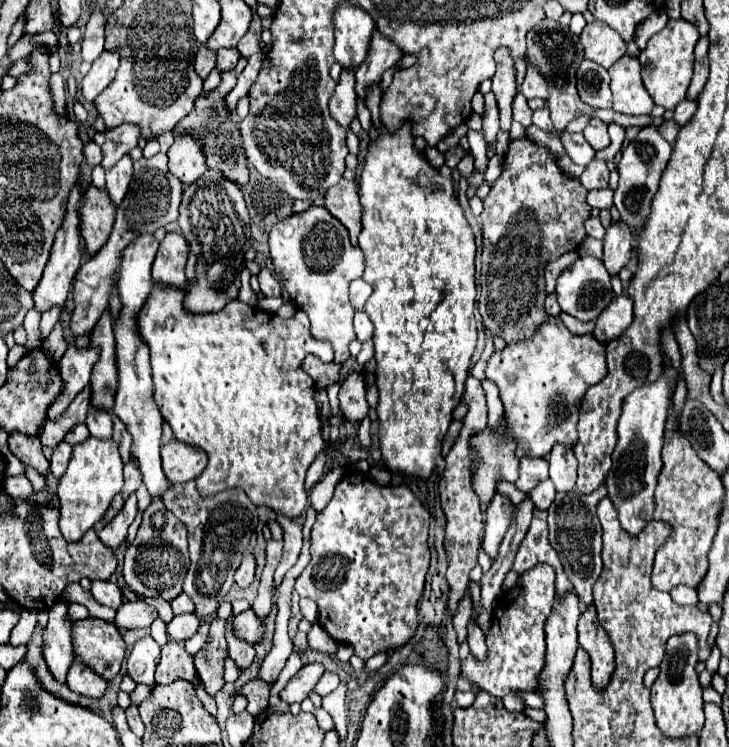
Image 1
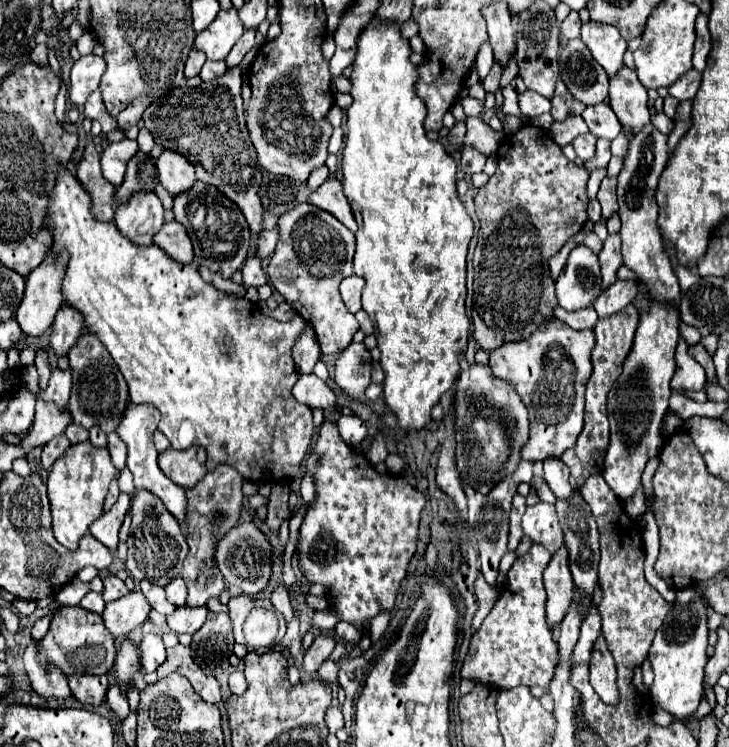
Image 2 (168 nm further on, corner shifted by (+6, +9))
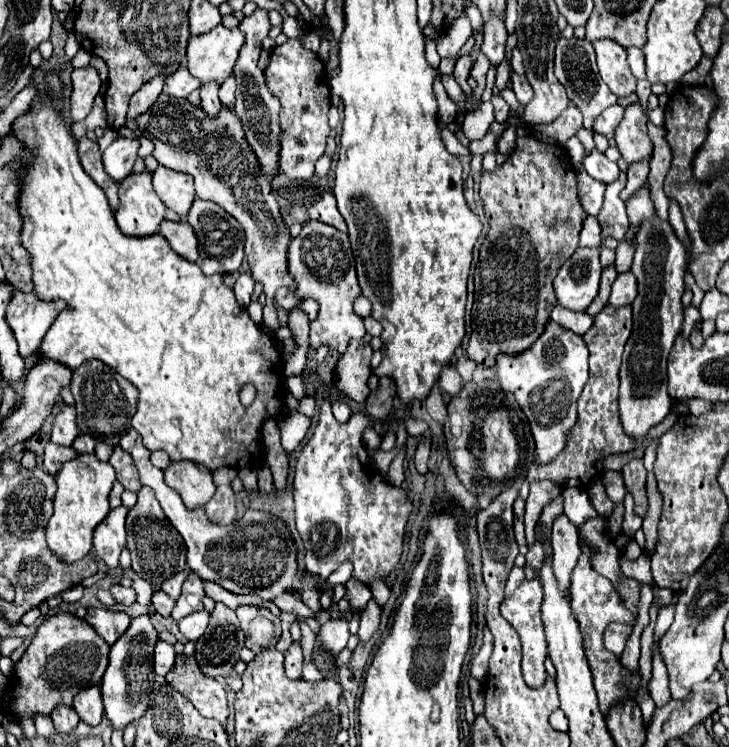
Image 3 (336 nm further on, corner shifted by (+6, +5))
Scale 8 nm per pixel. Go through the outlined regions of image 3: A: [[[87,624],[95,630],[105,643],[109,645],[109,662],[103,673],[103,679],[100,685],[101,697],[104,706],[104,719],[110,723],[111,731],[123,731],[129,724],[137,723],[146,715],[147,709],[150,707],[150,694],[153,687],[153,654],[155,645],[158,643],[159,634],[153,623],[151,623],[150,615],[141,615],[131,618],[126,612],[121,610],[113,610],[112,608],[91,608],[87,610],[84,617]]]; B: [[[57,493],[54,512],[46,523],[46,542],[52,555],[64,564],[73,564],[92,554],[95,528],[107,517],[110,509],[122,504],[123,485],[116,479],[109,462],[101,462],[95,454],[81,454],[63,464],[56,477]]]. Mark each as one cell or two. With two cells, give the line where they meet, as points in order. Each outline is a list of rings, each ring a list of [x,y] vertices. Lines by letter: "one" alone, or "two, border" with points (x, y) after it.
A: two, border (131, 618), (126, 629), (109, 646)
B: two, border (116, 479), (112, 482), (107, 496), (110, 508)

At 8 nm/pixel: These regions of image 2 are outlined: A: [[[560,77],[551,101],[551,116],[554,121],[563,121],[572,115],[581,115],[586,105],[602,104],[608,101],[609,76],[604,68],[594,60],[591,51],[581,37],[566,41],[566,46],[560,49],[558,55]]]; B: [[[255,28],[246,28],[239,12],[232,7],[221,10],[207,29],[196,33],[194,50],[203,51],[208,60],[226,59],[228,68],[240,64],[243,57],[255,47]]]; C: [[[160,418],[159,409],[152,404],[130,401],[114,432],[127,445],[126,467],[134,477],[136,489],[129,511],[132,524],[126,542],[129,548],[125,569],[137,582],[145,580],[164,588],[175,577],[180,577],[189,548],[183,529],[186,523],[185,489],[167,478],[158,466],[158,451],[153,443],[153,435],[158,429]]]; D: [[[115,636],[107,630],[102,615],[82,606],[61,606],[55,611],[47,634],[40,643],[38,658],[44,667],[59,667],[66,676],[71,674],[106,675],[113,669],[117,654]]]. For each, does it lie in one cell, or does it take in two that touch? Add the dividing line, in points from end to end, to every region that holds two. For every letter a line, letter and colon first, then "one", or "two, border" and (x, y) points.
A: two, border (560, 77), (566, 88), (585, 105)
B: two, border (246, 29), (229, 49), (225, 56), (226, 58)
C: two, border (136, 489), (147, 489), (152, 492), (182, 526)
D: one

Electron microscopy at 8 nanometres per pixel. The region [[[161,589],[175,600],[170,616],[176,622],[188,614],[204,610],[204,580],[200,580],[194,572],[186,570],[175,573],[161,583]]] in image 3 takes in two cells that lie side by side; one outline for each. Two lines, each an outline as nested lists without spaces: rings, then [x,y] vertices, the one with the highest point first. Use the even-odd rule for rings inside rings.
[[[189,570],[175,573],[174,576],[170,576],[167,580],[161,583],[162,591],[165,591],[172,600],[177,601],[182,591],[183,584],[188,576]]]
[[[189,572],[179,598],[175,601],[174,608],[171,611],[171,618],[178,622],[188,614],[204,610],[202,600],[205,596],[204,580],[200,580],[194,572]]]

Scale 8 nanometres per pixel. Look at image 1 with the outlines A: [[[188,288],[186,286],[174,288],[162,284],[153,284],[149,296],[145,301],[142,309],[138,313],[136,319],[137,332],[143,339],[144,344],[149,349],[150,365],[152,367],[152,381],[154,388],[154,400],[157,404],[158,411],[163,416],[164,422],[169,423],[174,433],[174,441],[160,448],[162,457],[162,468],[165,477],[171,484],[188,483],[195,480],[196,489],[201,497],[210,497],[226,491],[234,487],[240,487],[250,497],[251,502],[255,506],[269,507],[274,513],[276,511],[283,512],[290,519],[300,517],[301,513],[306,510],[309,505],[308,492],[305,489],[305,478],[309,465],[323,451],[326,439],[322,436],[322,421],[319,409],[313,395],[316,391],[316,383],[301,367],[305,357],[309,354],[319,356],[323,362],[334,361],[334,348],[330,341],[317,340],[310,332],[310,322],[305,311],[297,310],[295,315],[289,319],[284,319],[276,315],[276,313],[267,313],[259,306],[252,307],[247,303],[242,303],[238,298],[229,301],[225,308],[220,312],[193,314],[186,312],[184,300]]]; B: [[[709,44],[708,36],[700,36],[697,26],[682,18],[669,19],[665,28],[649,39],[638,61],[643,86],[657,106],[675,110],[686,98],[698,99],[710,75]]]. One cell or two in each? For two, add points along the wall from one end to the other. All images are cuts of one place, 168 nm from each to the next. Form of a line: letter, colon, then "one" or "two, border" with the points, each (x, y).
A: two, border (174, 440), (197, 446), (205, 452), (207, 457), (205, 468), (193, 479)
B: two, border (700, 36), (693, 49), (693, 74), (687, 87), (686, 97)

